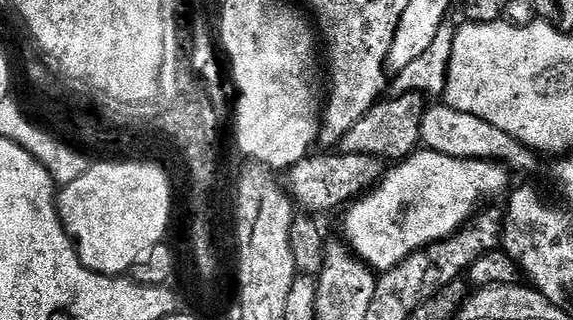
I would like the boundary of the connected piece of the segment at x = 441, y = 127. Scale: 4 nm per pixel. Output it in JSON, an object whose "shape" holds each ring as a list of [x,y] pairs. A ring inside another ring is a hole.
{"shape":[[[435,103],[428,106],[422,117],[422,137],[420,142],[430,151],[441,153],[443,156],[458,159],[485,160],[487,162],[502,162],[510,170],[521,173],[531,173],[537,167],[538,154],[524,143],[509,137],[507,133],[491,126],[487,121],[469,113],[461,113],[446,103]]]}

